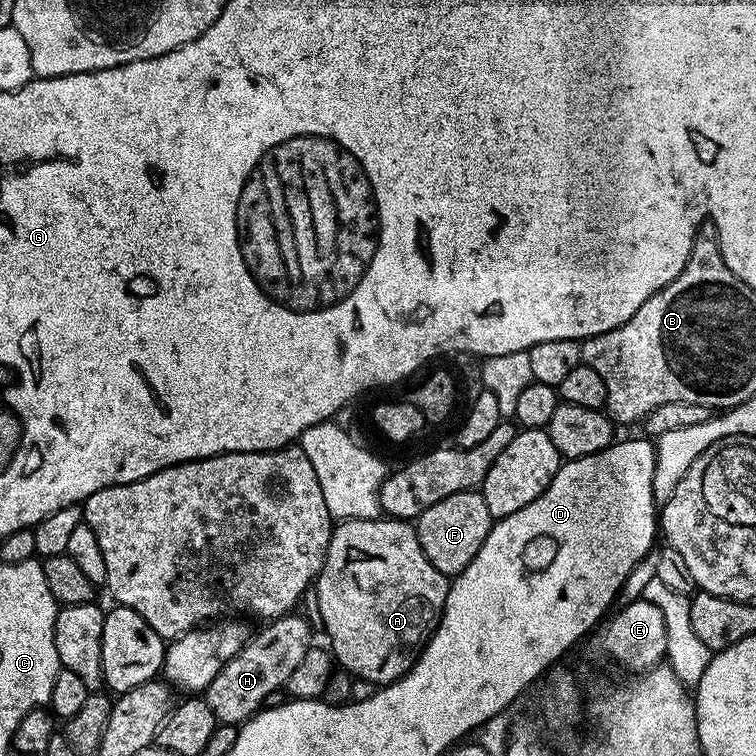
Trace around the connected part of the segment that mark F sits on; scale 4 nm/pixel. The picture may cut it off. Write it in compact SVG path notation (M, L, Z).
M473 490L450 494L450 498L442 498L442 502L434 502L430 510L426 510L421 516L416 517L414 527L418 534L418 542L422 546L422 554L434 566L434 570L441 572L443 576L454 578L482 550L482 542L486 542L486 534L490 534L494 518L486 506L486 498L483 491Z

